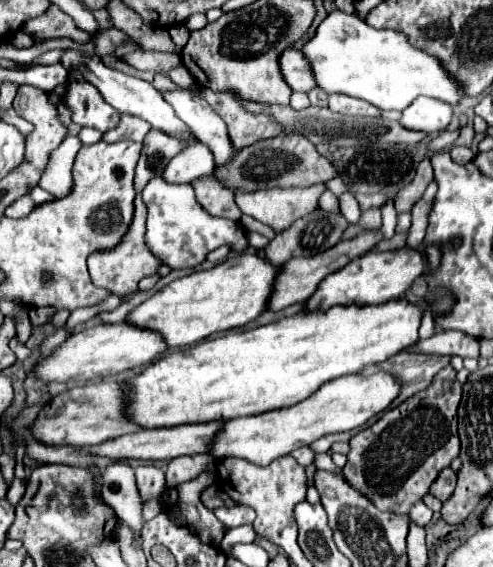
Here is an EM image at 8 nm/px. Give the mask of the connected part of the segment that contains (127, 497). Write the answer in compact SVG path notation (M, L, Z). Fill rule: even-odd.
M115 461L103 471L103 499L113 507L117 517L135 533L133 547L141 547L141 529L145 525L143 519L143 503L135 487L135 471L123 461Z

